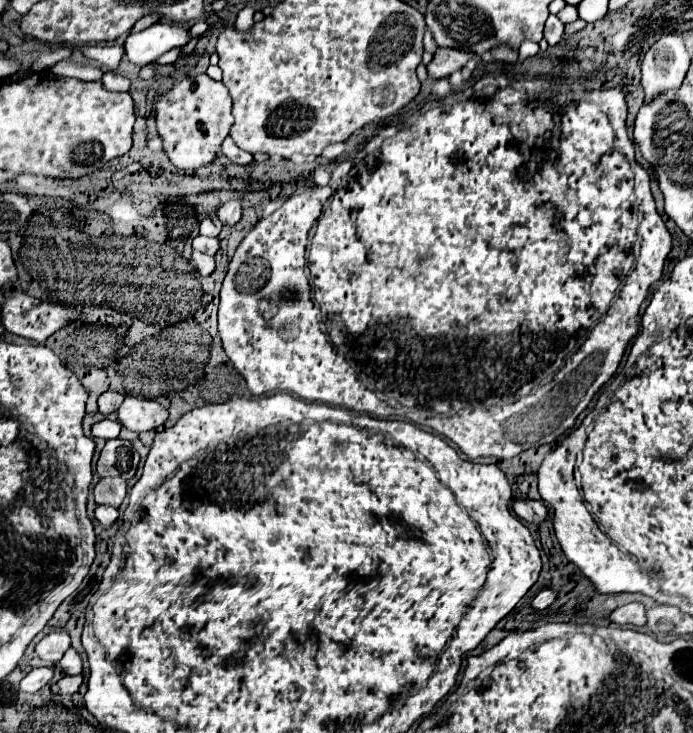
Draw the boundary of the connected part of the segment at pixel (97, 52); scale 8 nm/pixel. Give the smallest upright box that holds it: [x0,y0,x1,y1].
[80,46,124,70]

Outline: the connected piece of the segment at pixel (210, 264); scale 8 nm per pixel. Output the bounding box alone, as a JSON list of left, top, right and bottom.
[192,252,214,276]

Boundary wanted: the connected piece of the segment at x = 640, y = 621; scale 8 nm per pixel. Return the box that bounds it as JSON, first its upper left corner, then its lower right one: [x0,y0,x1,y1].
[610,602,646,628]

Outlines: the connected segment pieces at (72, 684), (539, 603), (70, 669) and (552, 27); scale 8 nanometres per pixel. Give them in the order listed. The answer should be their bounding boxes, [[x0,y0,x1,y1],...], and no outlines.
[[50,676,82,694],[532,588,556,610],[60,648,82,674],[544,14,564,46]]

